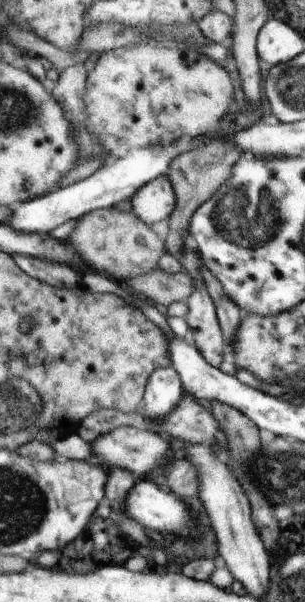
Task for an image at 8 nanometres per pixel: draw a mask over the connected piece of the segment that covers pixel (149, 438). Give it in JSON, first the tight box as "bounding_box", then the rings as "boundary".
{"bounding_box":[89,427,167,475],"boundary":[[[133,427],[114,428],[111,432],[105,433],[89,444],[89,452],[93,452],[93,456],[91,456],[93,464],[117,466],[133,472],[134,475],[149,472],[157,464],[157,460],[165,454],[165,450],[167,450],[165,437],[145,429]]]}

